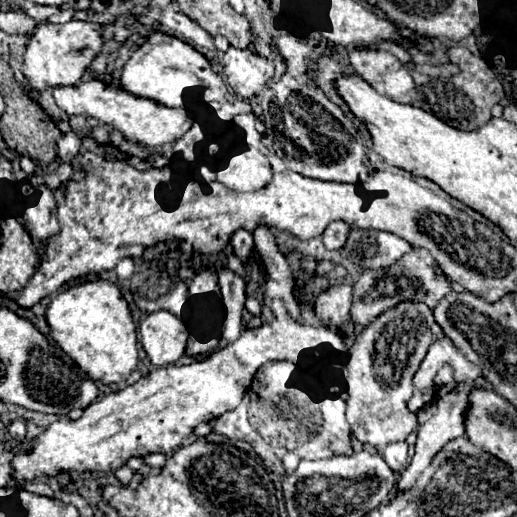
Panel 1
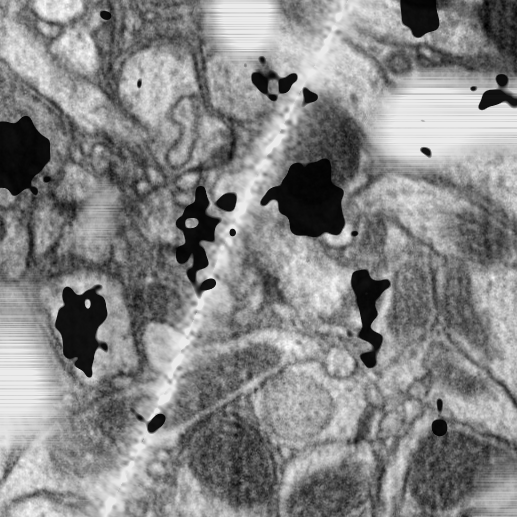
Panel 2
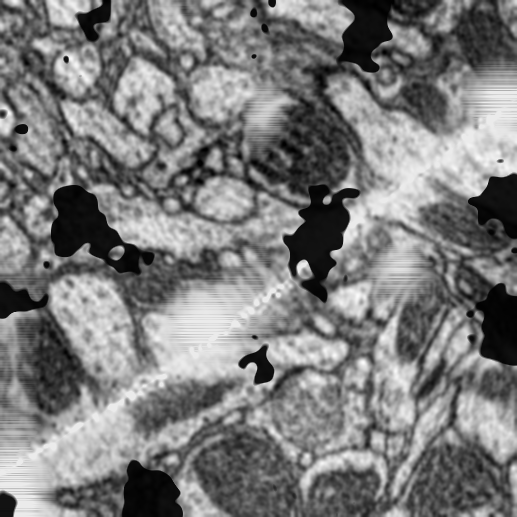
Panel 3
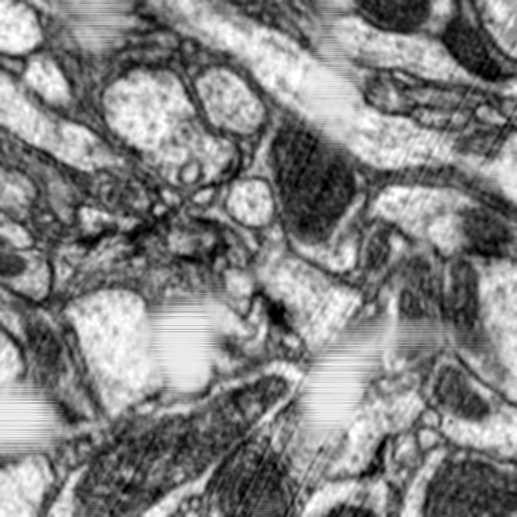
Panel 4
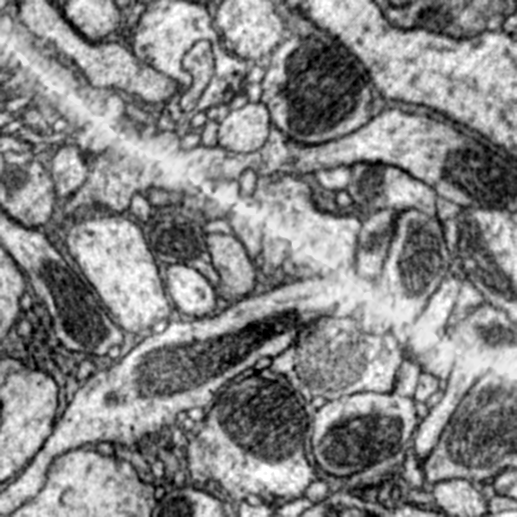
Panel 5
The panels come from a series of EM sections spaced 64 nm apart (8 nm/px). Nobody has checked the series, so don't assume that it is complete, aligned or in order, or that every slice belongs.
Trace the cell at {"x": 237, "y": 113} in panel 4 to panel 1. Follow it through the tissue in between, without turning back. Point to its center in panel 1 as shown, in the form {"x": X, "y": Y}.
{"x": 248, "y": 73}

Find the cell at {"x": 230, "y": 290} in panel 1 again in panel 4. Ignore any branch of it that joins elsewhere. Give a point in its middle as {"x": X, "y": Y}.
{"x": 238, "y": 283}

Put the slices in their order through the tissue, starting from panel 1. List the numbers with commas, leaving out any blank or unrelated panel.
1, 3, 5, 2, 4

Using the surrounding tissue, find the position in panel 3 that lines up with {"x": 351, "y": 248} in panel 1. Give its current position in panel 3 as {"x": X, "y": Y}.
{"x": 365, "y": 248}

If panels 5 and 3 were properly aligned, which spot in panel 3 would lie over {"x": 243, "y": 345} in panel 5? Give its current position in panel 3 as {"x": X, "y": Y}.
{"x": 227, "y": 387}

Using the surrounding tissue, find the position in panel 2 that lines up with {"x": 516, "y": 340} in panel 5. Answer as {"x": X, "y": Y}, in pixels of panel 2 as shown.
{"x": 496, "y": 395}

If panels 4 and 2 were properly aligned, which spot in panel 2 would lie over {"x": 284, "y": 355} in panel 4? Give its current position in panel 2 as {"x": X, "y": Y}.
{"x": 276, "y": 326}

